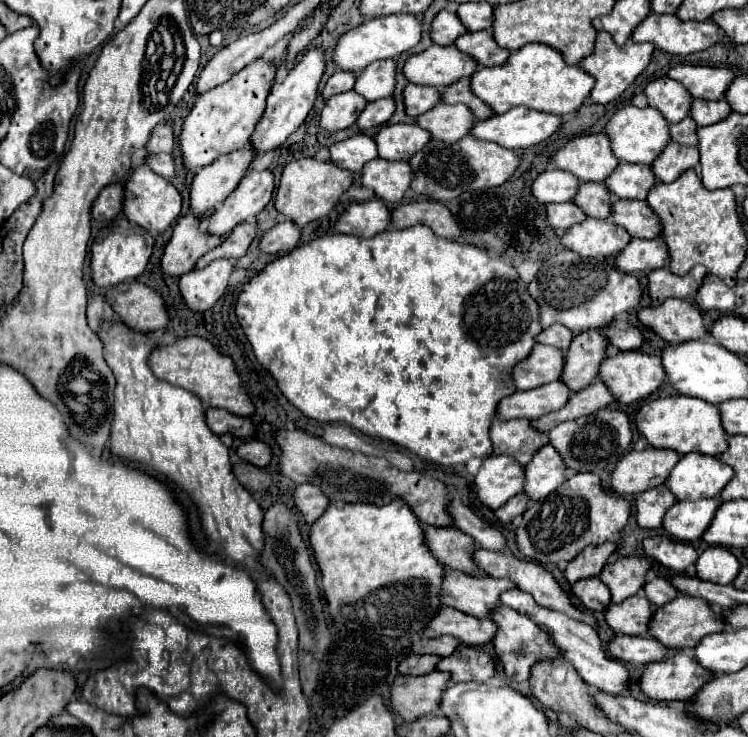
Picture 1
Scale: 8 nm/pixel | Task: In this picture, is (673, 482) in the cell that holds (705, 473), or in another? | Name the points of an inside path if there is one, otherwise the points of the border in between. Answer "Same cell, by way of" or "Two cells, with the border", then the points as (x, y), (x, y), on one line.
Same cell, by way of (698, 472), (688, 482)

